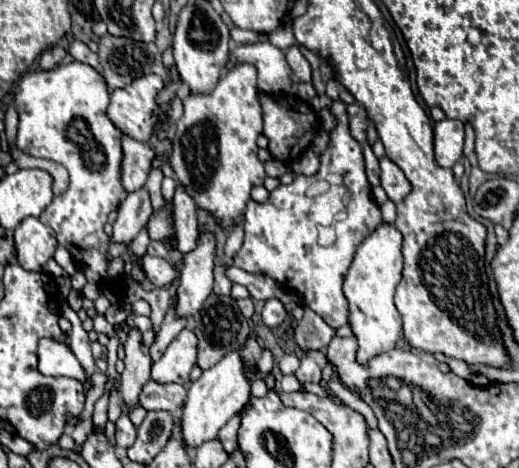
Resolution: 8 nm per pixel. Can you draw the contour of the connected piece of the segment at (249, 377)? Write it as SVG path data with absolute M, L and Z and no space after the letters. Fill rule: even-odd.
M240 352L226 354L216 366L202 372L202 376L196 382L192 382L192 386L188 388L188 398L186 398L184 408L180 412L184 446L196 448L208 440L214 440L218 436L218 430L234 414L238 414L246 406L248 394L250 394L250 384L256 378L264 378L264 374L262 372L250 372L248 368L244 368Z

